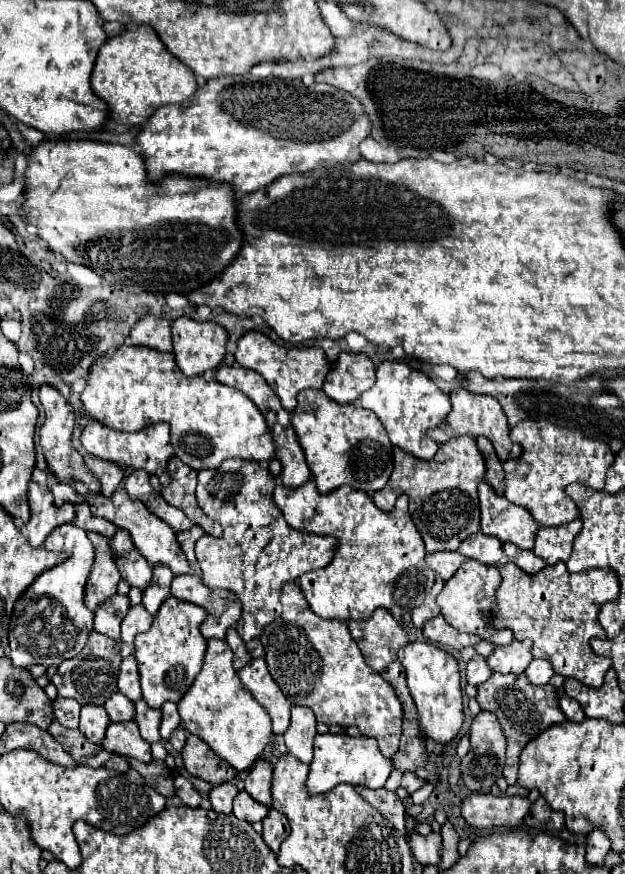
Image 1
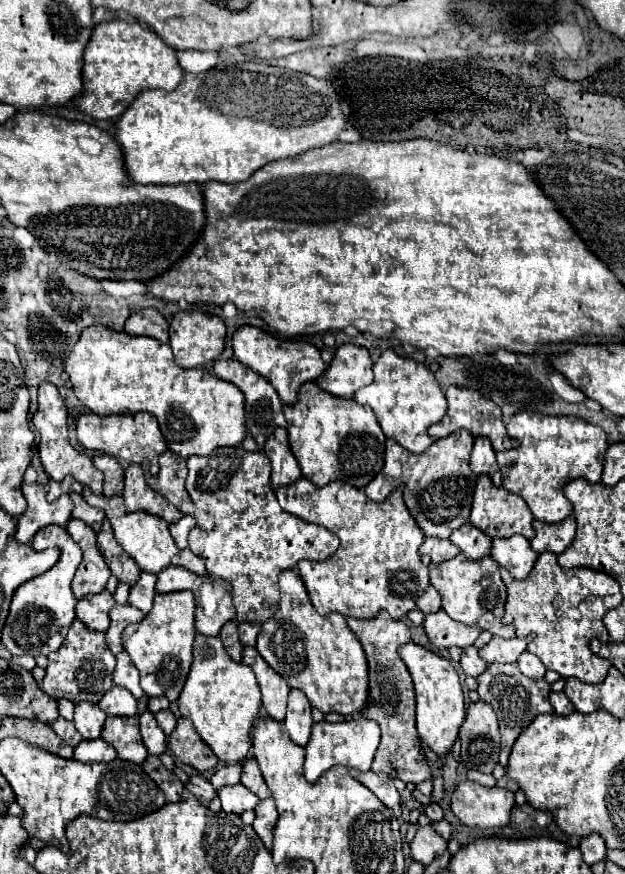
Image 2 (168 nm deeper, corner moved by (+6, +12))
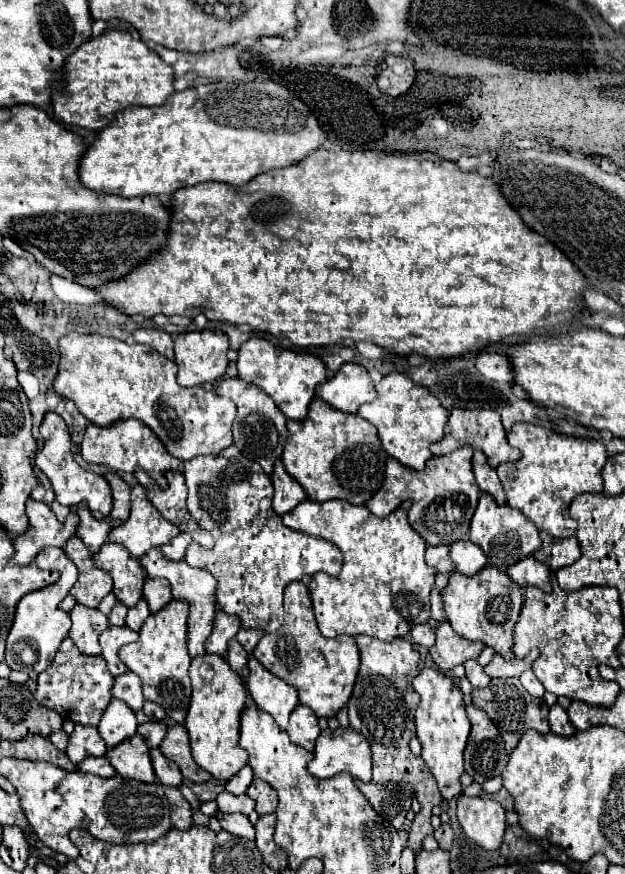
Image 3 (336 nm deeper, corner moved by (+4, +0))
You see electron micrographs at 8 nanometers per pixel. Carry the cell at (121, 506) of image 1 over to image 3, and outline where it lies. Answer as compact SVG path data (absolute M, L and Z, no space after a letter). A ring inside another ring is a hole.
M151 548L151 552L147 552L141 560L141 566L145 568L149 578L165 578L171 584L171 594L175 600L187 600L189 602L189 622L187 622L187 646L189 646L189 656L201 656L205 654L205 640L211 634L213 628L213 620L215 620L215 612L217 612L217 604L215 604L215 578L199 568L191 568L185 562L169 562L163 558L163 554L159 552L159 548Z

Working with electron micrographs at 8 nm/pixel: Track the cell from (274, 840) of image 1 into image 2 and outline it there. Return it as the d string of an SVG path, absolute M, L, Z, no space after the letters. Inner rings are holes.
M271 798L267 800L261 800L255 808L255 822L253 822L253 828L257 832L257 836L263 840L265 848L271 850L273 846L273 828L277 824L277 808L275 808L275 802Z

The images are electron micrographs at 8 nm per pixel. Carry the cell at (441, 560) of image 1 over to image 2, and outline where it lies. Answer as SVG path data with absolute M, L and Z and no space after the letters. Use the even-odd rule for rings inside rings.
M425 538L425 542L421 544L419 548L421 554L429 556L431 562L439 564L439 562L445 562L453 556L459 554L459 548L455 544L451 544L449 540L437 540L437 538Z

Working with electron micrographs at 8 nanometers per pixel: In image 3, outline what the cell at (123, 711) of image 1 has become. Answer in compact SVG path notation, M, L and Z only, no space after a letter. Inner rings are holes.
M113 700L105 708L97 730L99 730L101 738L105 740L107 748L115 748L123 740L135 736L137 720L135 720L135 714L131 712L131 708L127 708L127 704L119 704L119 700Z

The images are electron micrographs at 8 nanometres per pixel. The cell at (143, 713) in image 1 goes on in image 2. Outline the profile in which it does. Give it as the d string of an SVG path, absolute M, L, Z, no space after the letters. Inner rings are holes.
M145 708L139 714L139 722L141 722L141 736L143 736L143 742L145 742L147 750L149 750L149 754L165 752L165 734L157 726L155 714L151 714L149 708Z

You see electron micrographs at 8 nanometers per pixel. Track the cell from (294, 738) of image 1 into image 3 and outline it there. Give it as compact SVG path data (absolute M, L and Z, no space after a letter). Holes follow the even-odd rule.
M299 704L299 706L293 710L293 714L291 714L287 734L289 734L289 738L291 738L295 744L299 744L299 746L303 746L305 750L311 752L311 750L315 748L317 736L321 734L321 728L319 728L319 724L317 724L315 712L313 712L311 708Z

